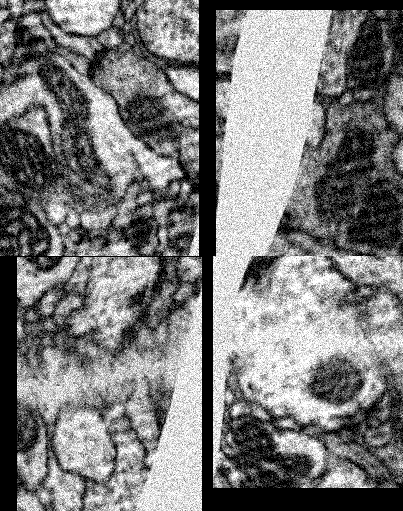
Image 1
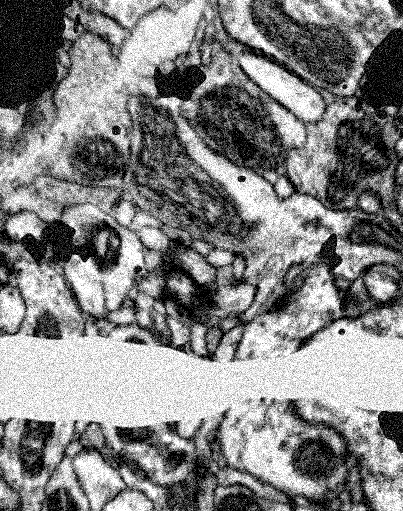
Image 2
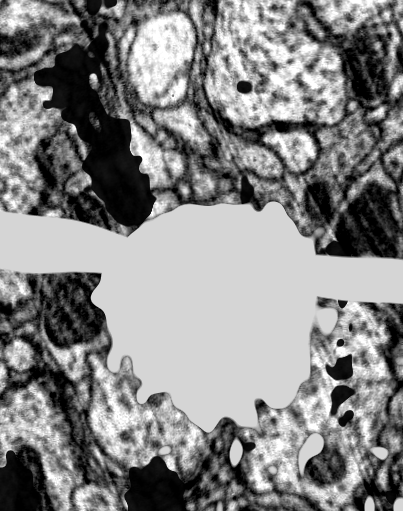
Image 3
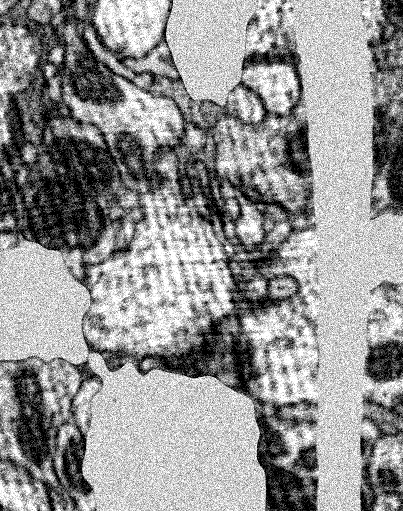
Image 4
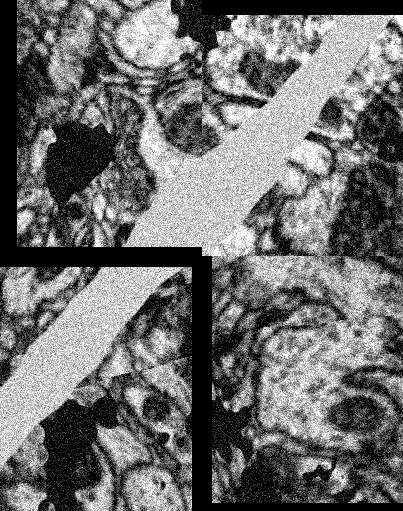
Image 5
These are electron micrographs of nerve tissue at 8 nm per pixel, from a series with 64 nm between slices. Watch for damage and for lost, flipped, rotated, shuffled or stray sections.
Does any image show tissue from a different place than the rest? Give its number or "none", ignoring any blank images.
none

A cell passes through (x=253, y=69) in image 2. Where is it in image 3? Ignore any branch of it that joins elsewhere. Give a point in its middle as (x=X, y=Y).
(x=297, y=149)

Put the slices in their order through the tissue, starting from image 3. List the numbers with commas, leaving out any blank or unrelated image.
3, 4, 1, 5, 2

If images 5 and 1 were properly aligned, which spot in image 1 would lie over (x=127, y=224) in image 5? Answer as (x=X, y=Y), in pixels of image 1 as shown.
(x=98, y=232)

